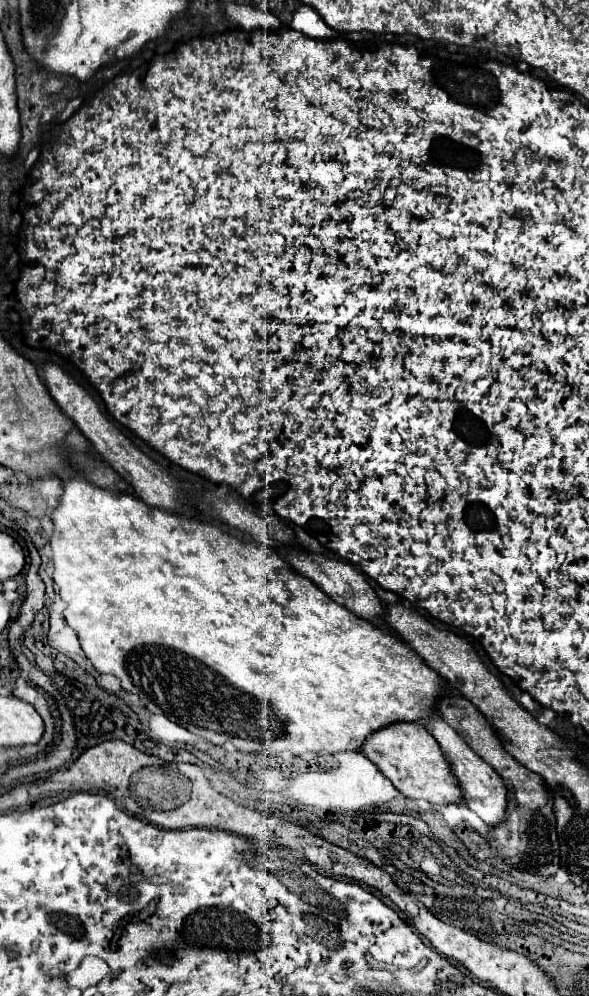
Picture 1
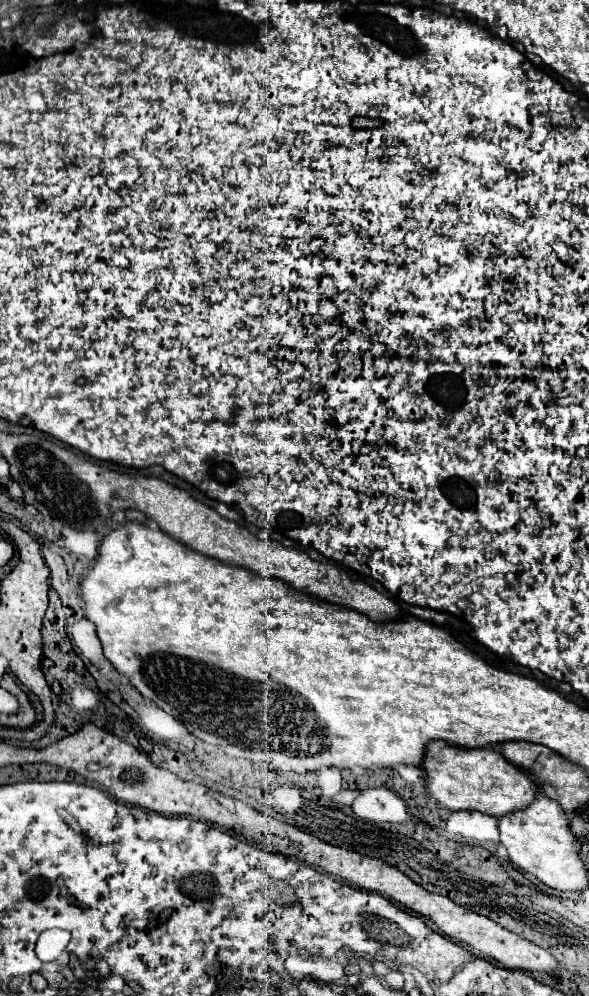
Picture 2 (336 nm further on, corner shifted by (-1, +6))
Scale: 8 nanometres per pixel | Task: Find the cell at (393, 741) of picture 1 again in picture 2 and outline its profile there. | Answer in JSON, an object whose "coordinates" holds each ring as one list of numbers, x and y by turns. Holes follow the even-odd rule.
{"coordinates":[[440,740,428,742,420,768,426,776,426,792,448,810,478,810,500,818,526,808,538,794,528,774,506,762,500,752,496,754,490,746,484,750,464,750]]}

